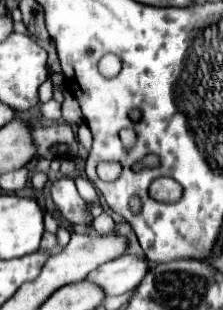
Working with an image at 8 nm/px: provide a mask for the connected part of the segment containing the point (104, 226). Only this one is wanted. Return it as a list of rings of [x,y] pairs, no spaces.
[[[102,213],[102,215],[98,215],[98,217],[92,221],[90,227],[92,227],[98,235],[110,235],[112,229],[114,229],[114,221],[112,221],[112,217],[110,217],[108,213]]]

